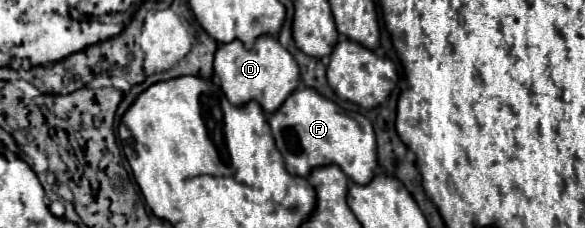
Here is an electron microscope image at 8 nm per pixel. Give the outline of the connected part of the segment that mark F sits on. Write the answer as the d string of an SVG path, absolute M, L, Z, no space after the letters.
M302 87L296 89L274 113L268 115L268 125L272 127L272 135L278 151L284 157L286 169L290 173L298 173L306 177L310 169L320 165L338 165L352 181L364 185L374 177L376 169L376 139L374 129L368 119L360 123L360 119L350 117L340 111L338 105L326 97L322 97L316 89Z

